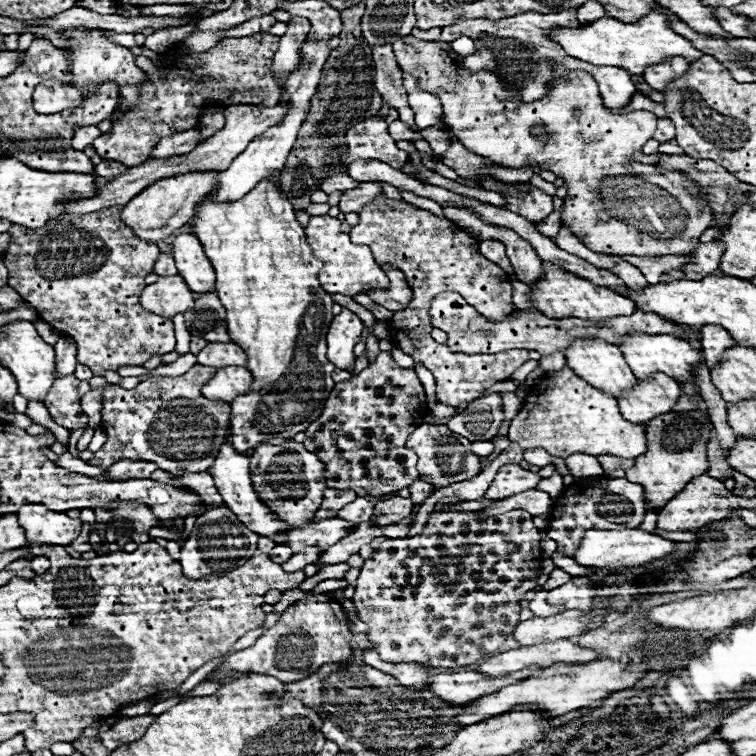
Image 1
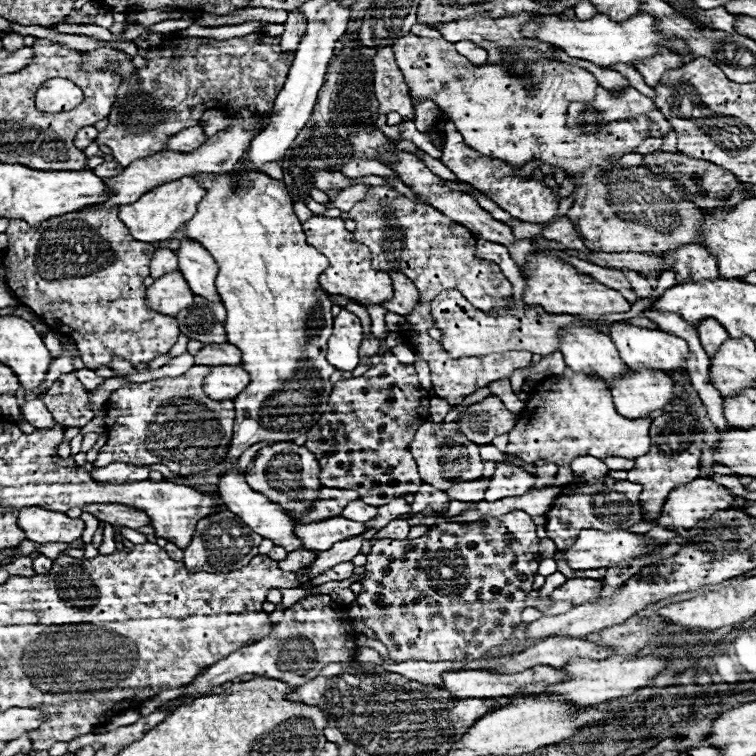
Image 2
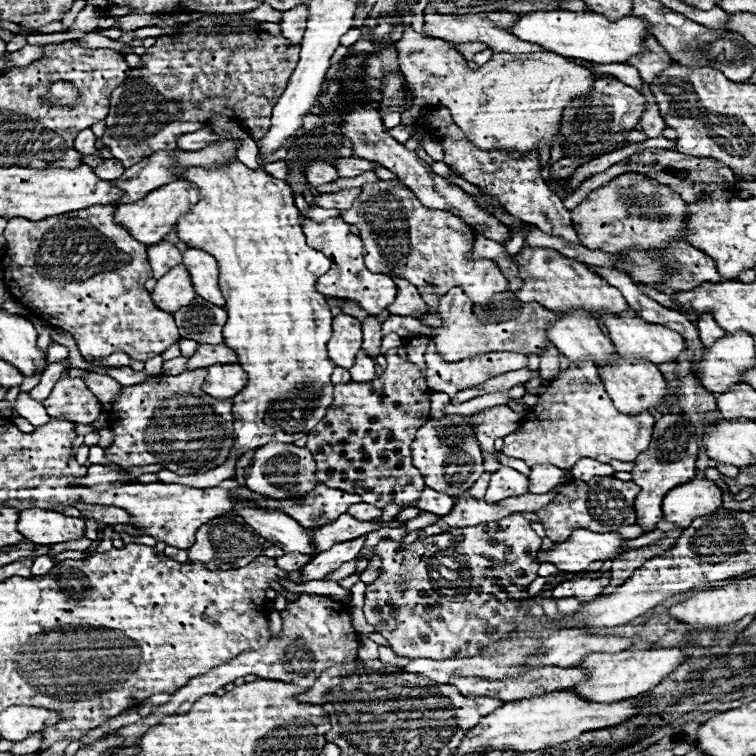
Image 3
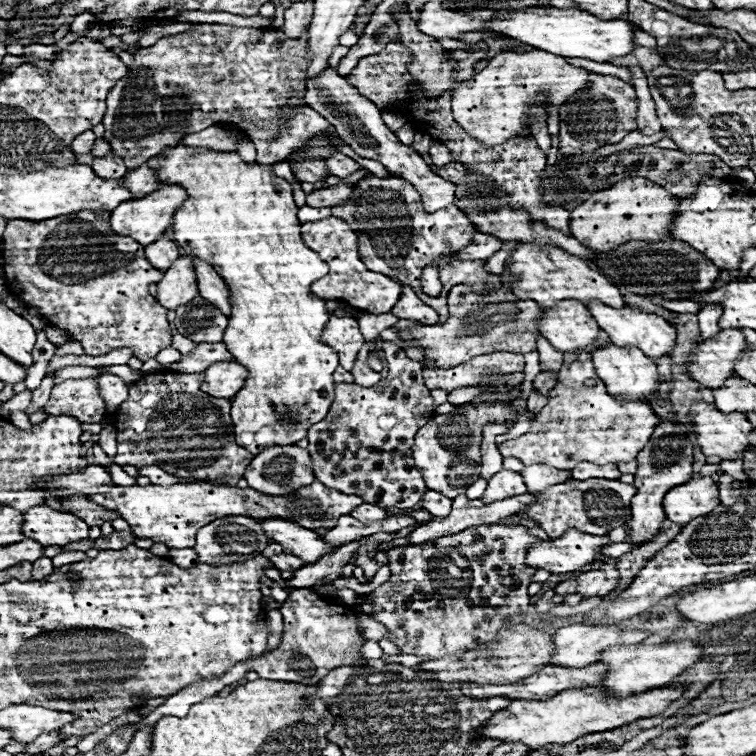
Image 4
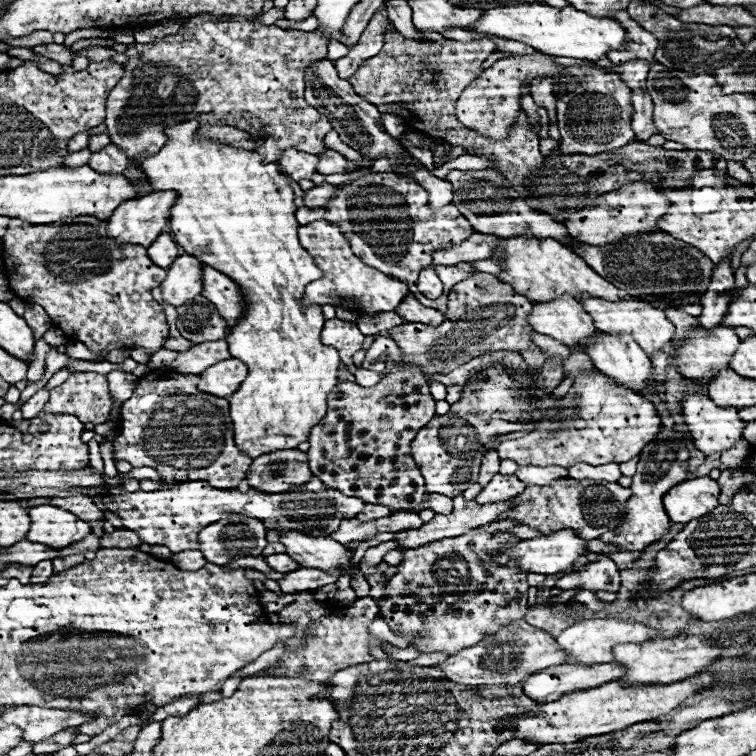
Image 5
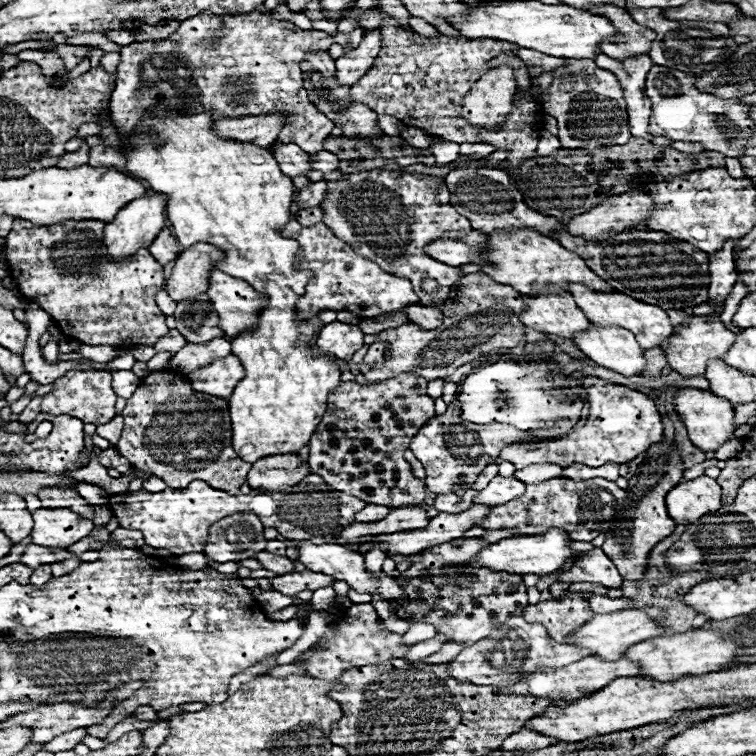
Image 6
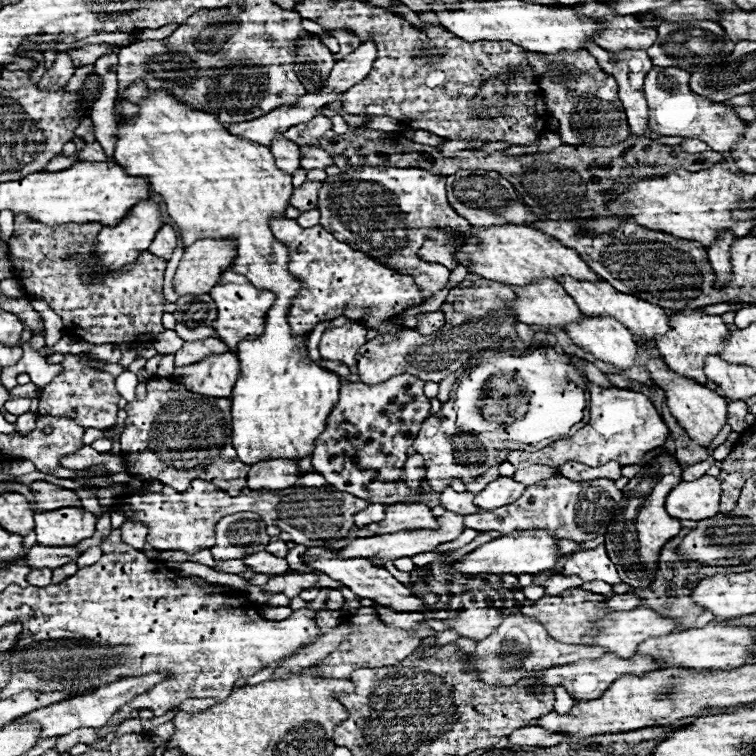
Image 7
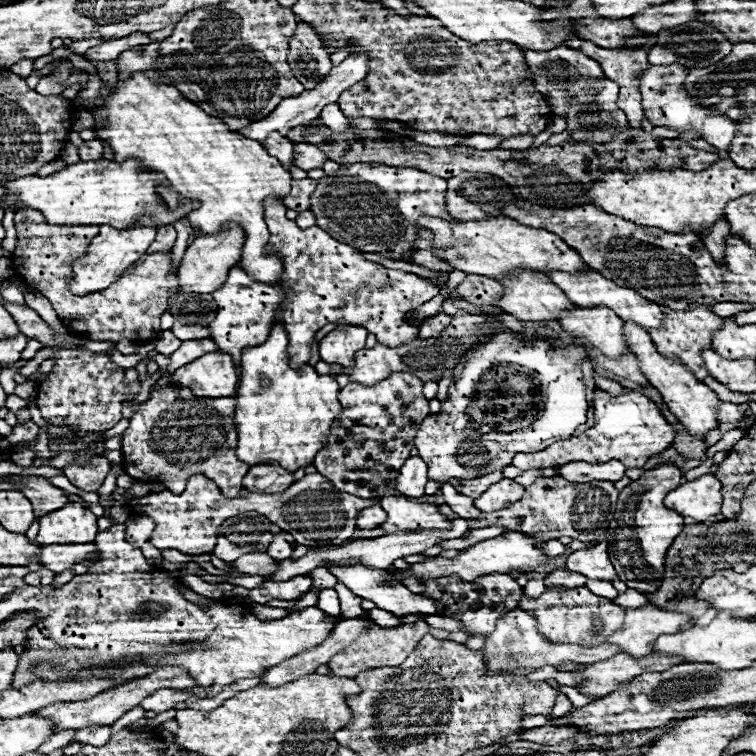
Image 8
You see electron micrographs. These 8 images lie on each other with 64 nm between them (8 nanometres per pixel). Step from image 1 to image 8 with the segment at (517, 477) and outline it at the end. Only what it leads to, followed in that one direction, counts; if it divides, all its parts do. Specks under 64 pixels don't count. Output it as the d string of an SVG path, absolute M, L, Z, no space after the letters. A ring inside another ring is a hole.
M502 478L500 482L492 484L480 498L474 500L474 506L482 512L496 512L524 496L524 486L516 484L510 478Z

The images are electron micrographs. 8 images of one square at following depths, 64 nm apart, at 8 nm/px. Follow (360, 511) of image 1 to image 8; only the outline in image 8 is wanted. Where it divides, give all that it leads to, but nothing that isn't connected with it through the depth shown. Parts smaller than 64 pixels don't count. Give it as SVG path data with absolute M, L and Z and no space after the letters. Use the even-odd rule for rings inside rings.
M376 504L376 506L370 506L370 508L362 510L362 512L358 512L358 518L356 520L358 520L358 528L372 530L372 528L380 526L386 520L386 514L384 514L382 506Z

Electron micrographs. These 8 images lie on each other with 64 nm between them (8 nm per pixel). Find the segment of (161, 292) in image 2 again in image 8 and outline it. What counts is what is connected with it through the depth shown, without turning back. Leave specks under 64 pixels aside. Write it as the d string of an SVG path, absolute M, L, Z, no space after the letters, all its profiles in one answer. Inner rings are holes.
M230 224L226 230L212 234L212 236L198 236L186 248L186 254L180 262L180 268L176 274L178 276L178 290L180 292L198 292L198 294L210 294L210 292L218 290L224 284L228 270L238 264L242 244L244 244L244 232L236 224Z

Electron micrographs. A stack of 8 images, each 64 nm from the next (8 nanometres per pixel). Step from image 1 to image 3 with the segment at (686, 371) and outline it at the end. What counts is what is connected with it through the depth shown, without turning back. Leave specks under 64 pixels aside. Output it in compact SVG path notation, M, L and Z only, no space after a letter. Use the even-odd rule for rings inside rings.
M600 312L600 320L606 324L608 334L610 334L618 354L624 358L644 358L644 360L660 366L666 362L674 362L684 350L684 338L678 332L668 330L658 324L650 324L642 318L616 318L610 312Z

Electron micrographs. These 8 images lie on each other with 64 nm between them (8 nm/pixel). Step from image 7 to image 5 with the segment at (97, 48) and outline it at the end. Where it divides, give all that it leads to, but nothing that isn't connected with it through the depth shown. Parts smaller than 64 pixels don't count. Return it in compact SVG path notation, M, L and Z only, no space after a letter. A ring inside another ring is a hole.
M40 44L40 46L34 46L32 52L38 54L38 56L56 60L60 64L72 64L72 58L74 58L74 54L70 52L70 48L66 48L62 44Z

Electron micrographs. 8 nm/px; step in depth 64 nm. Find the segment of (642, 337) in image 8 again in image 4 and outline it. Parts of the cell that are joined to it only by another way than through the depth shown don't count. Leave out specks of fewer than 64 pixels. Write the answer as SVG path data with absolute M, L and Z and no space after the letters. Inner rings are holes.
M696 402L692 406L692 420L698 434L698 444L706 456L736 460L742 452L754 448L748 442L748 434L754 426L740 412L724 414L704 402Z

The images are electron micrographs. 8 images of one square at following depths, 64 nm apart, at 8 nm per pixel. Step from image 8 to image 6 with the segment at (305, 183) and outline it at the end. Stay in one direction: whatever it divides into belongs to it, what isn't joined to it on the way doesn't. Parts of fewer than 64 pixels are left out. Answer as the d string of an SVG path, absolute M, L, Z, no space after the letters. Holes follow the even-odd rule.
M312 182L310 186L302 188L298 192L298 204L300 208L314 208L314 206L320 206L320 202L324 200L324 194L326 194L326 182Z

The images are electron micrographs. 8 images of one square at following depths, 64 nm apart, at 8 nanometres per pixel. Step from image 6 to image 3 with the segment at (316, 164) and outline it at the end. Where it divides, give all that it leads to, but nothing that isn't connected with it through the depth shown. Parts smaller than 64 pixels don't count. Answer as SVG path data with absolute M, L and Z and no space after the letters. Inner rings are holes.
M338 158L336 162L336 168L338 168L338 174L342 178L354 178L354 176L360 176L364 172L370 172L374 170L376 162L372 160L362 160L362 158Z

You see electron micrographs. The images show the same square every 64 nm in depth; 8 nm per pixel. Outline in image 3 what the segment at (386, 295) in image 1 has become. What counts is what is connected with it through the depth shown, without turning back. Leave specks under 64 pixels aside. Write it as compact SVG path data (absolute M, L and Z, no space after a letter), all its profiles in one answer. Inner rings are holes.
M394 278L394 282L398 286L398 294L396 294L396 300L392 302L392 306L388 306L390 314L414 316L416 318L416 316L422 316L422 314L428 312L428 306L420 298L420 292L416 290L416 286L412 286L404 278Z

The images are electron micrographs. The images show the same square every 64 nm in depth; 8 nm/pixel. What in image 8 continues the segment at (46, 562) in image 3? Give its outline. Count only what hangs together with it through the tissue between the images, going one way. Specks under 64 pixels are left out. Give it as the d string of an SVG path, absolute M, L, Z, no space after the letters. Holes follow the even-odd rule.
M44 568L42 570L36 570L36 572L30 572L24 578L24 582L28 586L48 586L48 584L52 584L52 580L54 580L52 570L44 570Z

